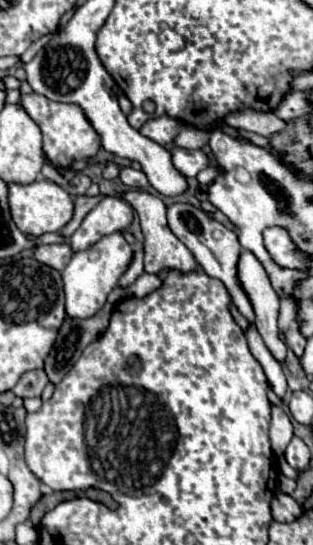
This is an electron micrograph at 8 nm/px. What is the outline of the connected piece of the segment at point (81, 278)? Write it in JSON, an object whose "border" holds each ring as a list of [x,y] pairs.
{"border":[[[118,232],[104,236],[98,244],[94,244],[84,252],[76,252],[62,272],[66,314],[70,318],[94,316],[106,304],[108,294],[118,286],[118,278],[126,270],[126,264],[130,264],[130,256],[132,246]]]}

